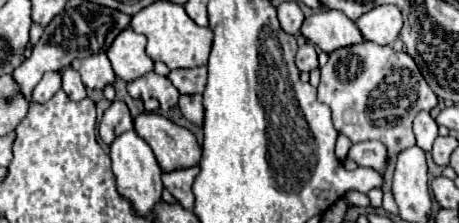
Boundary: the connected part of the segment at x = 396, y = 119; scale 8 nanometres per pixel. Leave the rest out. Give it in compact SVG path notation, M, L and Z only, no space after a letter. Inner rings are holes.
M362 42L334 50L320 72L318 98L330 106L334 128L354 144L380 140L386 144L390 158L416 144L412 132L412 120L416 114L438 106L438 96L422 78L416 62L408 52L394 52L392 46Z

